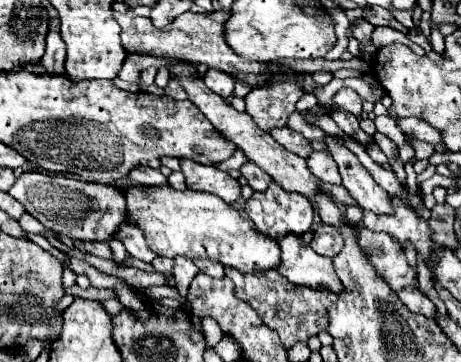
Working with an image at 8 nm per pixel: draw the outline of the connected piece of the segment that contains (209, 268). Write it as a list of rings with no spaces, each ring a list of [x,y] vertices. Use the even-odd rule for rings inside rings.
[[[194,261],[194,263],[202,273],[210,277],[218,277],[218,279],[224,277],[224,265],[220,265],[218,261]]]

